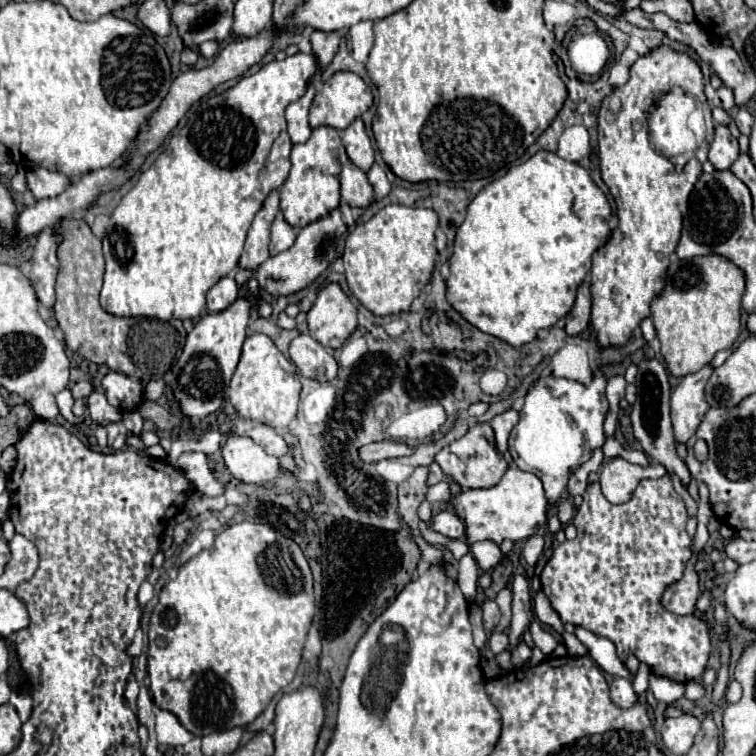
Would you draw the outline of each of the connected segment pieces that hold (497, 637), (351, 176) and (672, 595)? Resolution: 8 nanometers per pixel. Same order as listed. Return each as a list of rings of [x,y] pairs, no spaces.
[[[492,633],[488,645],[498,655],[498,653],[502,653],[502,651],[506,651],[510,647],[510,641],[508,641],[508,635],[506,633]]]
[[[346,163],[340,173],[340,194],[342,203],[350,207],[368,207],[372,199],[372,185],[362,169],[354,163]]]
[[[694,559],[688,561],[680,581],[672,583],[662,595],[662,607],[676,615],[690,615],[694,611],[696,599],[700,595],[698,575],[694,571]]]

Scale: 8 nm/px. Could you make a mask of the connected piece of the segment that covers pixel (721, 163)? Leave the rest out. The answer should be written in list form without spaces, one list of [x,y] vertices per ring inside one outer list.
[[[716,125],[714,141],[712,141],[710,151],[708,151],[708,161],[714,165],[714,169],[726,171],[726,169],[730,169],[730,165],[738,159],[738,155],[740,155],[738,139],[734,139],[734,137],[730,135],[728,127]]]

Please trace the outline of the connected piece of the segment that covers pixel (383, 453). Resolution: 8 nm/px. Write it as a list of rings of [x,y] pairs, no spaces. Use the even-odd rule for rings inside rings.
[[[376,441],[376,443],[368,443],[362,445],[358,449],[358,457],[364,463],[374,463],[378,459],[386,459],[386,457],[402,457],[402,455],[410,455],[412,447],[406,443],[396,443],[396,441]]]

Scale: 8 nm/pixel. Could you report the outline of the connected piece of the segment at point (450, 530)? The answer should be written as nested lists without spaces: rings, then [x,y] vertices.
[[[452,511],[438,513],[432,519],[432,527],[434,527],[434,531],[438,531],[438,533],[450,537],[450,539],[464,539],[466,537],[466,529],[464,529],[462,519]]]

